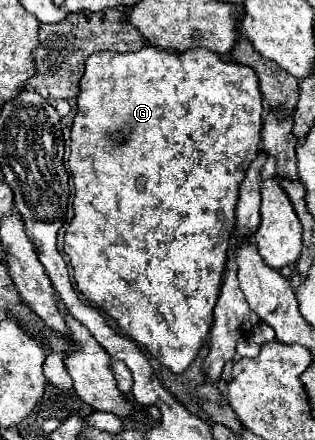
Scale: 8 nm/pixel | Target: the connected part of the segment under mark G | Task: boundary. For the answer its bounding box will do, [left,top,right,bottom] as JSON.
[65,46,263,374]

